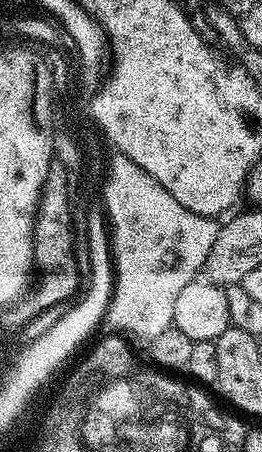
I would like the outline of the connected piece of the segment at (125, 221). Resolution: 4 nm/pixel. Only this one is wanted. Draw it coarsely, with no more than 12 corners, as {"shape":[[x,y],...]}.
{"shape":[[125,157],[103,207],[106,327],[150,342],[204,271],[220,221]]}

